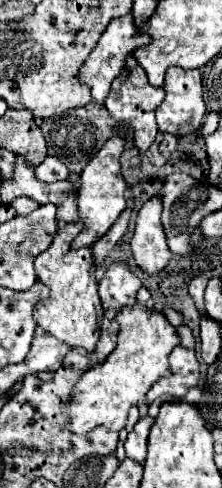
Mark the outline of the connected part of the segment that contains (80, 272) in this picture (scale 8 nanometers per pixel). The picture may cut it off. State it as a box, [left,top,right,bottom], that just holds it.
[35,221,103,351]

